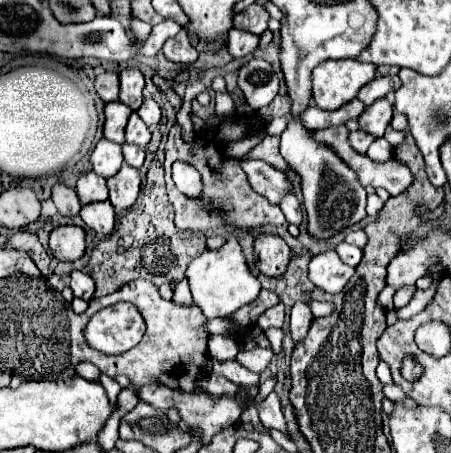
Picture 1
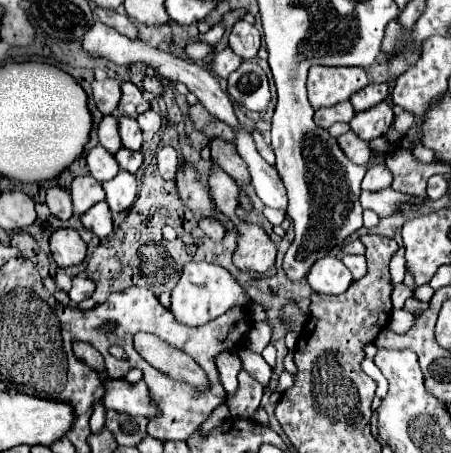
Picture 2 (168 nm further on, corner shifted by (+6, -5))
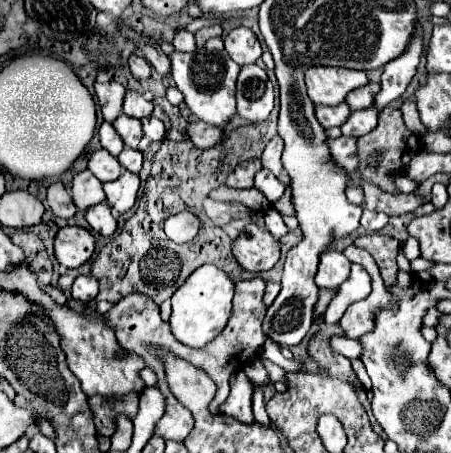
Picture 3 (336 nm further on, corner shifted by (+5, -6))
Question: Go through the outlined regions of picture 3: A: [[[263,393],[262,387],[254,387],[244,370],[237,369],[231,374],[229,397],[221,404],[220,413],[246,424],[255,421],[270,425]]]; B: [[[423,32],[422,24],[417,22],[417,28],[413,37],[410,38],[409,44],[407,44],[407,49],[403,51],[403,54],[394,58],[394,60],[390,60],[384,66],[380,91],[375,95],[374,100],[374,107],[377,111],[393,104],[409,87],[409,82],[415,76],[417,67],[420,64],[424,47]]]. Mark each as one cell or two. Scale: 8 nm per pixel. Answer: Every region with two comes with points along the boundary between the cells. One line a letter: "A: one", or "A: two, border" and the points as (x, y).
A: two, border (254, 387), (251, 397), (251, 411), (254, 420)
B: one

